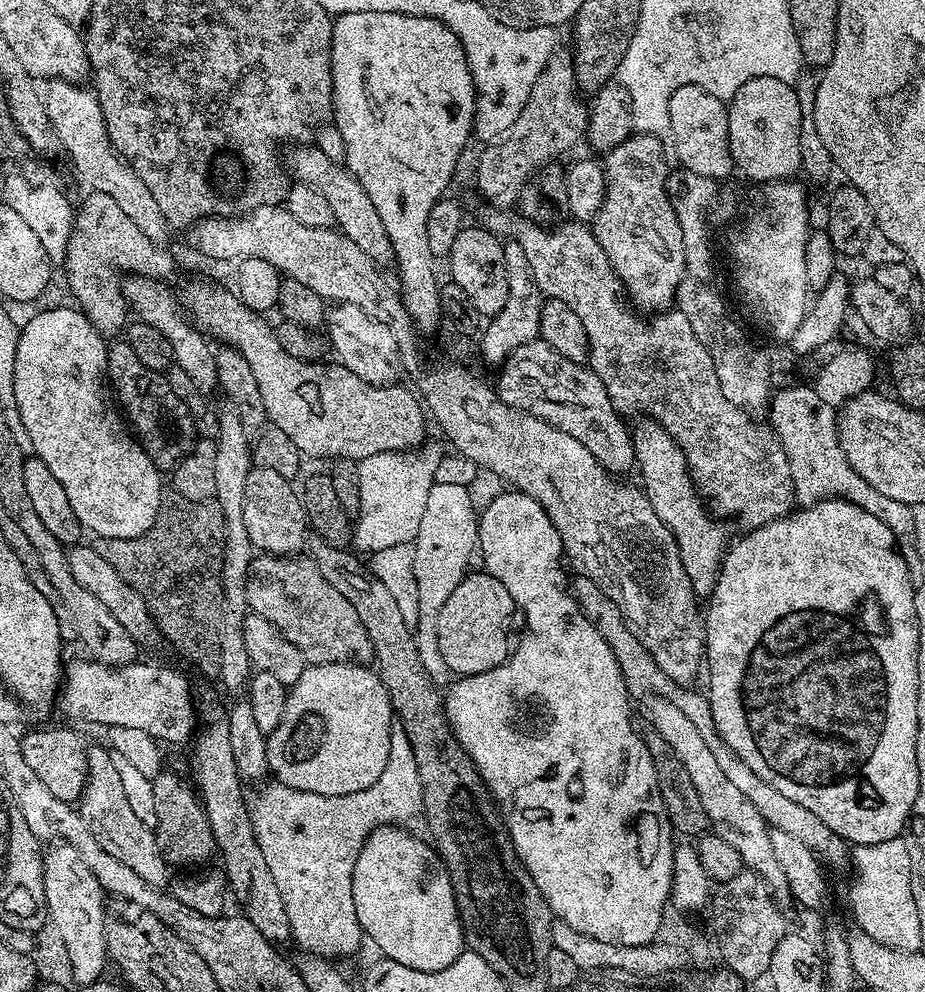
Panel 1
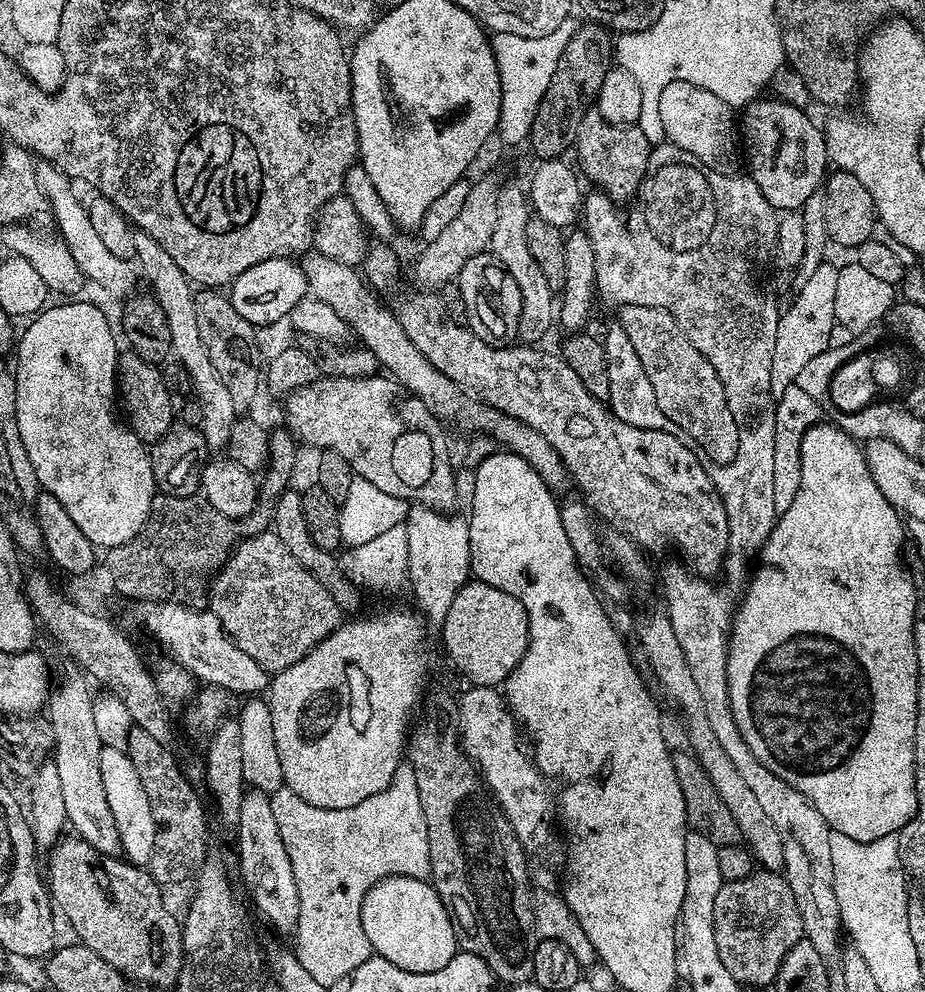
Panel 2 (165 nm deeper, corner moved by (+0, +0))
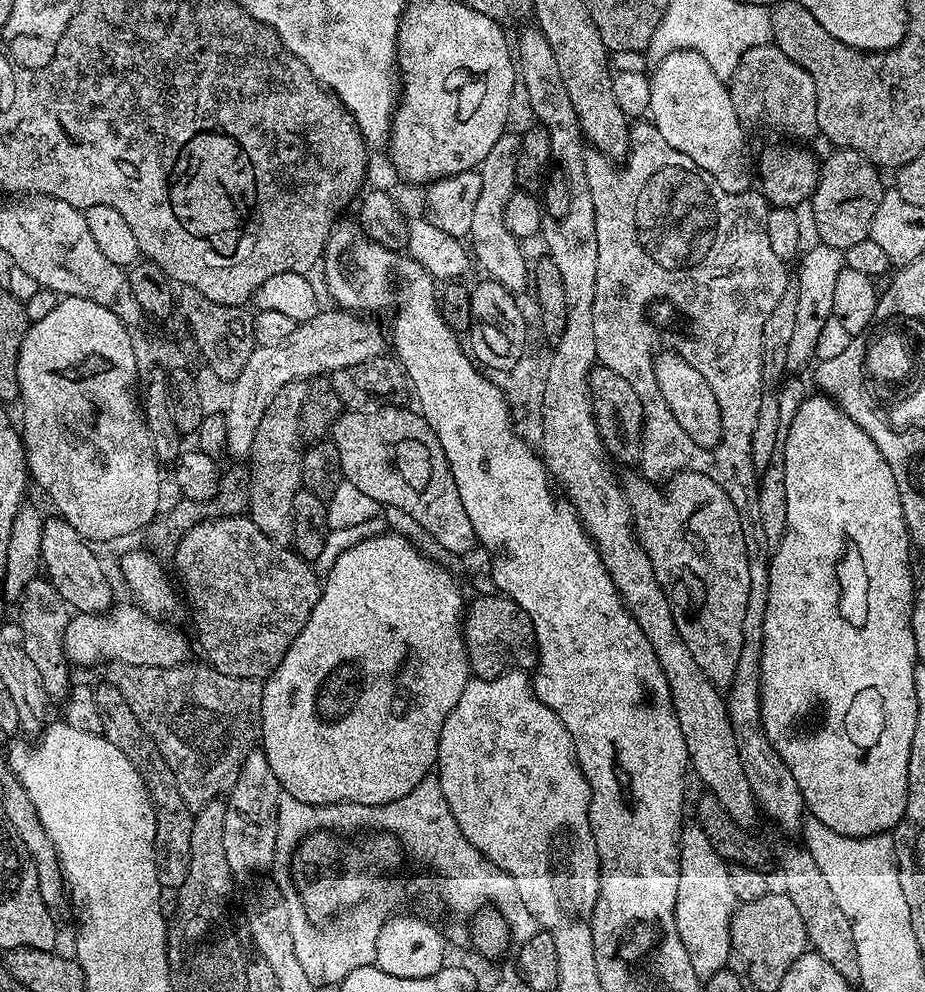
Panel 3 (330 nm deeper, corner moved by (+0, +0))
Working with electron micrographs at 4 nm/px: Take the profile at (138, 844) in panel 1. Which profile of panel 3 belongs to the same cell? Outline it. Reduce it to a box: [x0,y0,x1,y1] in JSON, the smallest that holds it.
[18,578,70,702]

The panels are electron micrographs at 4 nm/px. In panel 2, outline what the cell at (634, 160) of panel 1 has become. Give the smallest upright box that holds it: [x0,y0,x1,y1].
[574,110,653,202]

